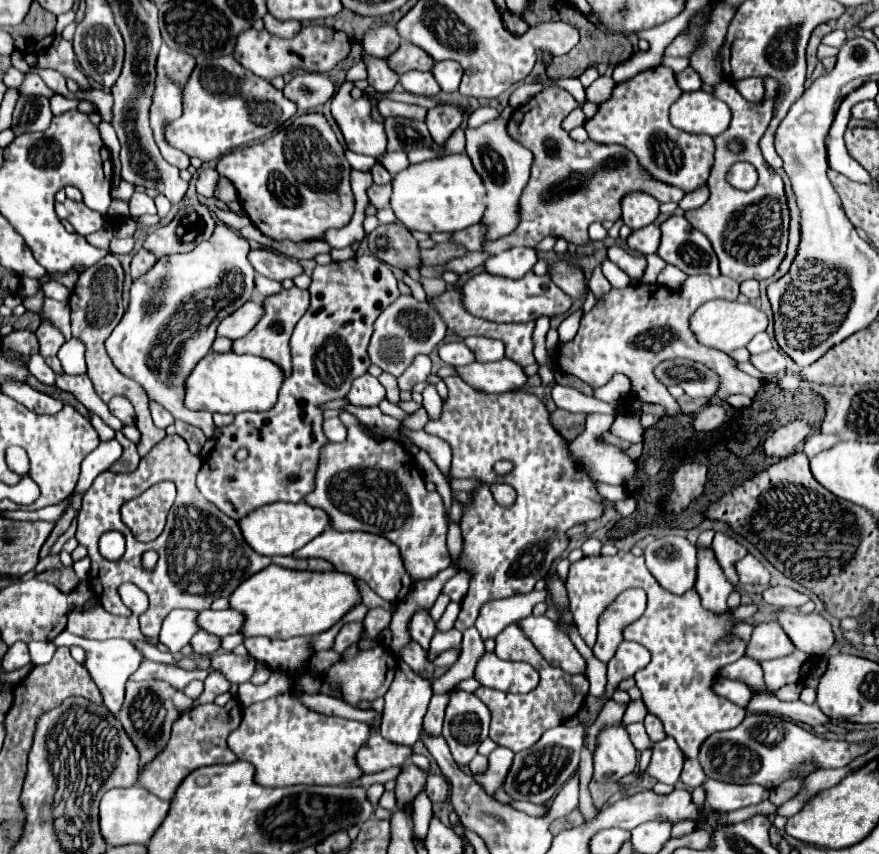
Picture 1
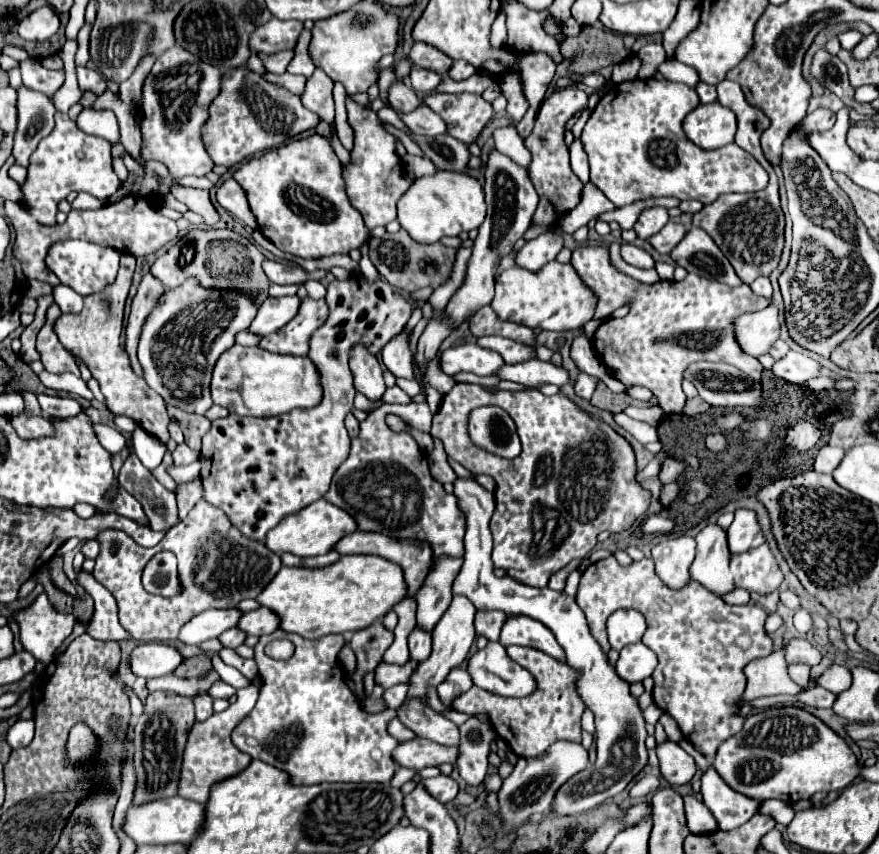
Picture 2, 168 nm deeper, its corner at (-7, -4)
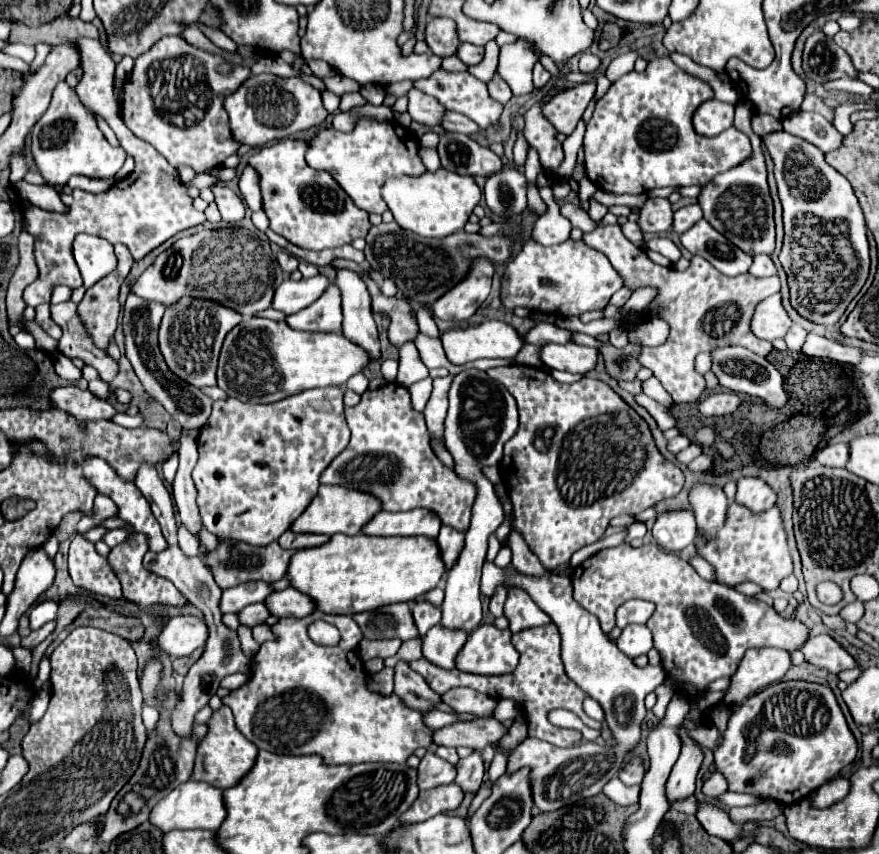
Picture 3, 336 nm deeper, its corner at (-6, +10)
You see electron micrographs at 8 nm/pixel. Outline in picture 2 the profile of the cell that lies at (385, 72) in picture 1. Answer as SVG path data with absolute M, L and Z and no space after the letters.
M393 81L389 87L389 103L397 111L413 111L421 103L421 99L403 81Z

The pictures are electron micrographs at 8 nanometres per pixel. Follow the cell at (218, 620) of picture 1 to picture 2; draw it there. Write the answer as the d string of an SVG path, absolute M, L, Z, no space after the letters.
M259 607L255 611L243 613L237 623L237 629L241 629L247 635L261 637L265 633L273 633L277 629L277 625L279 625L279 621L275 619L275 615L271 615L271 611L267 611L265 607Z

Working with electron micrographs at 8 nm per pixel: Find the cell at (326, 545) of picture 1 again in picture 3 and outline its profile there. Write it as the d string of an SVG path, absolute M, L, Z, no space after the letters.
M410 509L410 511L380 511L368 525L362 529L366 535L428 535L432 539L438 537L440 517L430 509Z

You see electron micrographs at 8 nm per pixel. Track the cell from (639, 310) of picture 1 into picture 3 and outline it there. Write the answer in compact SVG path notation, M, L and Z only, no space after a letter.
M600 225L594 231L586 233L584 235L584 241L586 241L586 245L590 245L590 247L602 251L602 253L606 253L606 257L610 259L610 263L614 265L614 269L618 269L618 273L622 273L624 281L630 281L630 289L632 291L638 289L638 287L642 287L642 285L652 285L652 287L658 289L658 297L650 305L650 311L656 305L662 305L660 317L670 323L670 337L660 347L644 347L642 349L642 355L640 355L640 363L644 367L652 369L654 377L660 379L660 383L664 385L664 389L672 395L674 403L694 403L694 401L698 401L698 397L706 389L704 375L696 373L696 369L694 369L694 359L696 359L696 355L700 351L714 351L714 349L726 347L726 345L742 345L742 347L746 347L746 349L750 349L750 351L766 357L774 349L770 341L758 339L752 333L750 321L752 321L752 315L754 315L756 305L762 299L766 299L768 295L780 291L780 279L778 279L778 275L762 277L762 279L760 277L754 277L750 273L742 273L742 275L736 275L736 277L726 277L718 269L714 269L708 261L704 261L704 257L692 257L690 267L686 271L676 271L674 267L662 267L662 265L656 265L654 261L650 261L650 257L646 255L646 251L642 251L636 245L632 245L624 237L624 233L620 231L620 225Z

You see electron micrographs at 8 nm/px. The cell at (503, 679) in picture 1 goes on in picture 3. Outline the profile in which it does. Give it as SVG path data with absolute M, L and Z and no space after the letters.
M492 623L478 625L456 655L456 669L476 675L512 673L518 665L518 651L510 637L510 629L496 629Z

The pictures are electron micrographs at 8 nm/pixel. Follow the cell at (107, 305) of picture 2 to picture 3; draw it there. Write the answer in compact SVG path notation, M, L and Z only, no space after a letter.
M116 245L116 257L118 265L112 273L102 277L98 283L94 283L90 289L86 289L84 299L78 305L78 315L82 321L86 321L86 329L94 333L94 341L102 345L102 349L108 347L110 337L116 331L118 321L118 289L124 283L126 275L132 267L130 251L124 249L124 245Z

